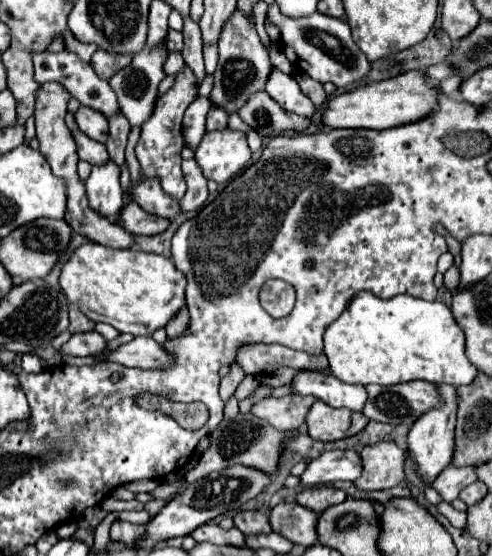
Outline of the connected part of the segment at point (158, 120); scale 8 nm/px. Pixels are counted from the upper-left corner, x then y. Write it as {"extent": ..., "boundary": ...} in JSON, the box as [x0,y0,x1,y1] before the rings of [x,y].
{"extent":[135,67,197,201],"boundary":[[[187,67],[183,73],[177,75],[175,85],[159,97],[155,113],[151,119],[141,127],[141,137],[135,147],[135,155],[141,163],[141,173],[147,179],[159,179],[161,189],[175,201],[181,201],[185,195],[185,181],[181,173],[181,149],[183,149],[183,135],[181,135],[181,119],[185,109],[197,97],[197,85],[191,69]]]}

